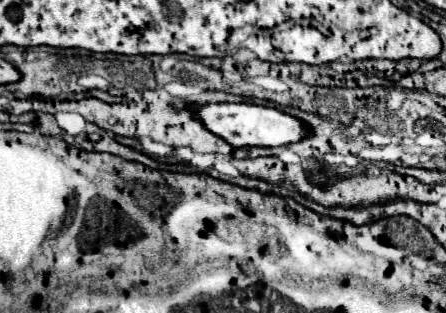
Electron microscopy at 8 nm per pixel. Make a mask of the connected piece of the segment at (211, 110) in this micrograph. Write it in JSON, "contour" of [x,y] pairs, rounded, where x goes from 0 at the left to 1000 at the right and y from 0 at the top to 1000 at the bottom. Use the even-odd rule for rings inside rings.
{"contour":[[[460,332],[451,345],[433,345],[442,377],[487,435],[496,435],[504,454],[513,454],[527,473],[540,466],[639,466],[639,460],[661,460],[675,454],[679,441],[697,435],[693,403],[661,377],[648,371],[621,345],[585,339],[585,332]]]}

